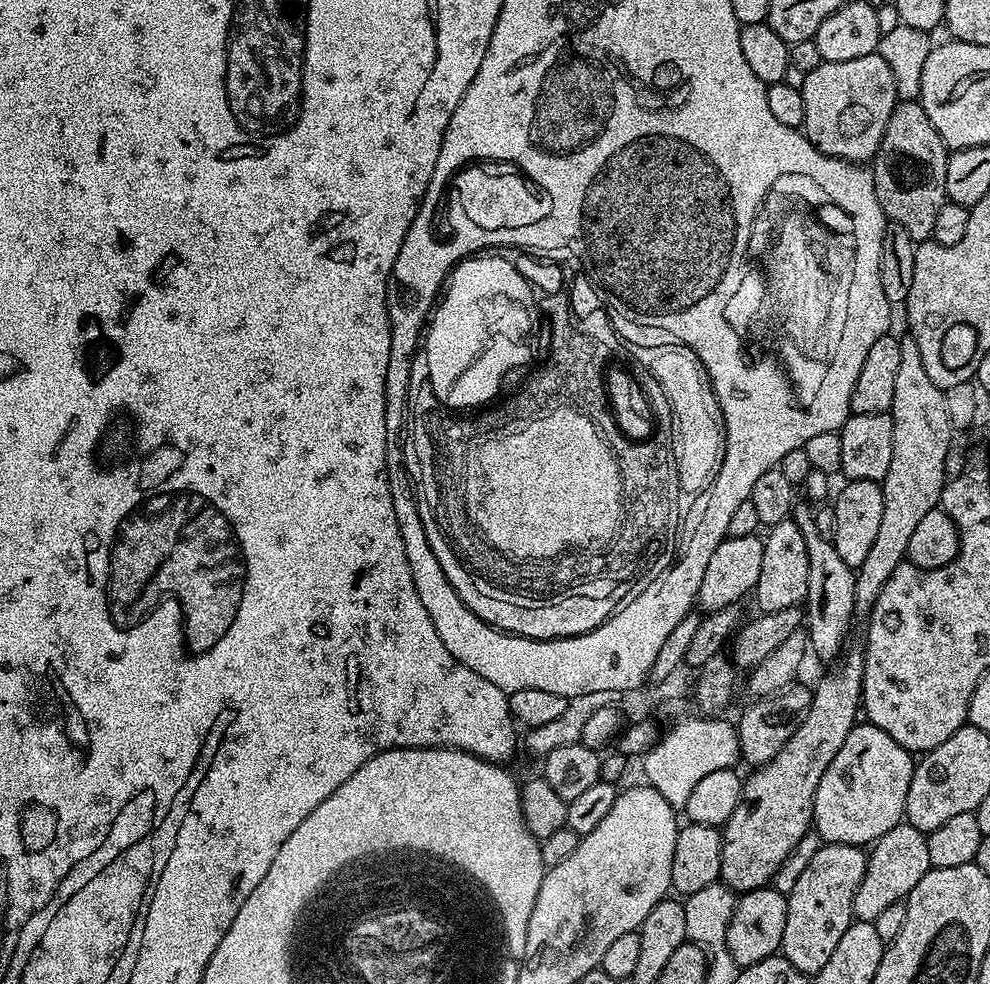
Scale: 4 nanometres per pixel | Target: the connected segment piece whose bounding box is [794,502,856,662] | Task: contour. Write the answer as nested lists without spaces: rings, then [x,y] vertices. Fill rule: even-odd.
[[[807,503],[795,505],[794,519],[798,530],[802,530],[802,538],[806,538],[806,558],[810,558],[810,566],[806,577],[806,631],[808,646],[822,659],[832,662],[843,653],[849,643],[848,631],[852,628],[852,620],[856,616],[854,610],[854,582],[856,573],[846,562],[842,562],[838,550],[832,541],[826,541],[818,534],[813,516],[813,509]]]

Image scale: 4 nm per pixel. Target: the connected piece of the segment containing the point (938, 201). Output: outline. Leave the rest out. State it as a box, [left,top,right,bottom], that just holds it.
[871,100,950,242]

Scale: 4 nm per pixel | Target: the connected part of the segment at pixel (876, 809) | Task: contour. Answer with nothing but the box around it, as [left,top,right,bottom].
[812,722,914,846]

